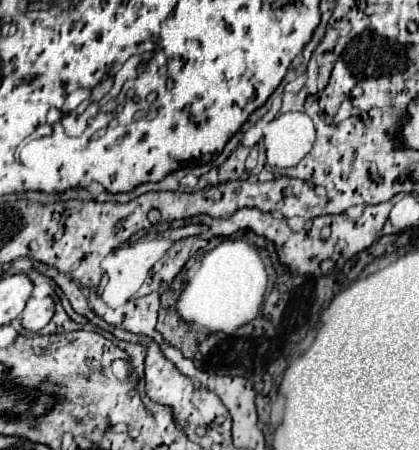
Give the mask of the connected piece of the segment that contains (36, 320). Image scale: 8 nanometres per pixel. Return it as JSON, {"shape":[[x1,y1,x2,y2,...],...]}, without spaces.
{"shape":[[30,297,24,311,22,311,22,315,20,315,20,323,28,331,40,331,44,325,50,323,52,315,54,315,52,297,46,297,46,299]]}

